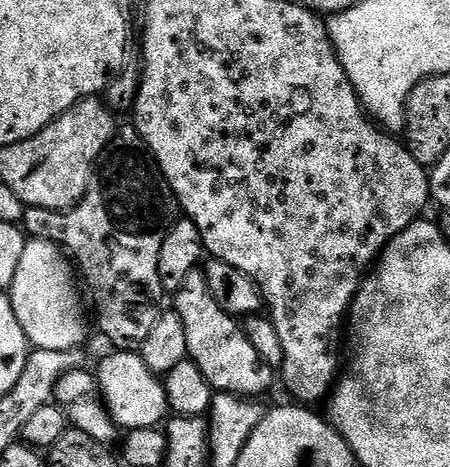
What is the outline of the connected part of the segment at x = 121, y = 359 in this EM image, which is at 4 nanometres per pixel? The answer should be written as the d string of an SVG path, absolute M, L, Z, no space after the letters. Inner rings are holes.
M113 350L100 363L98 382L100 398L103 399L117 428L125 432L147 427L160 427L165 422L164 415L169 414L168 402L161 376L154 374L135 351Z

